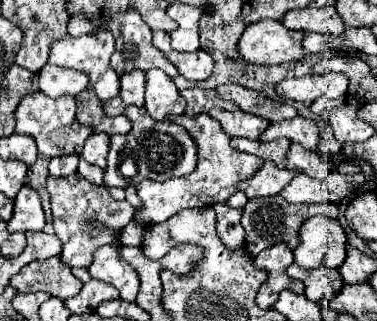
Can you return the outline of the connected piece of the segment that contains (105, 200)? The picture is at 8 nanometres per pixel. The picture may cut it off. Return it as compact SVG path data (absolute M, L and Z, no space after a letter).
M70 174L66 178L50 176L48 194L50 194L50 204L52 204L52 216L54 216L52 224L54 224L56 236L62 242L60 258L70 268L88 268L92 264L94 250L110 242L110 236L106 236L106 232L98 232L98 236L90 236L90 232L86 232L88 220L102 220L104 224L110 224L110 228L122 230L134 218L134 208L130 208L130 204L126 204L124 200L122 202L112 200L104 188L90 184L80 174Z

